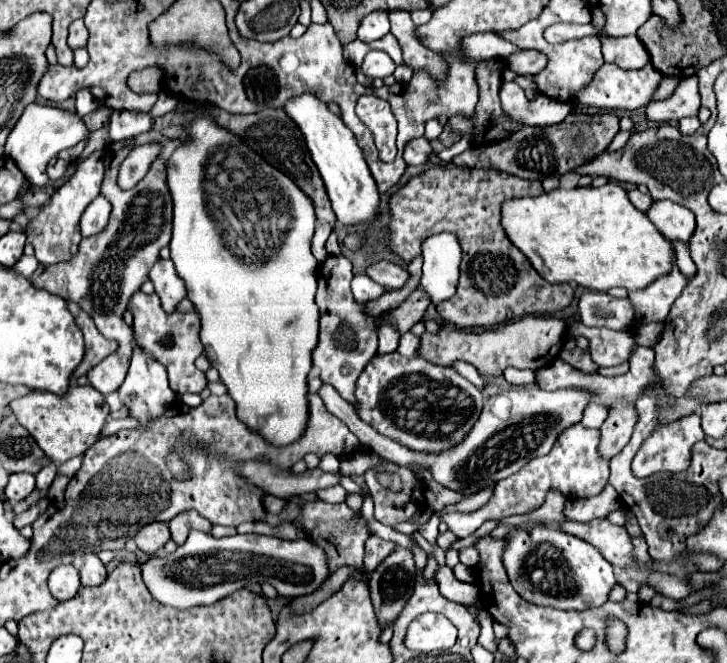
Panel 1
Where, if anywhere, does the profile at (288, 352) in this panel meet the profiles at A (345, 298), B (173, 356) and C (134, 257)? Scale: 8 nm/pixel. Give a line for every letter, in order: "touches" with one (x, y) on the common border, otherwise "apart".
A: touches (319, 314)
B: touches (199, 330)
C: touches (170, 192)

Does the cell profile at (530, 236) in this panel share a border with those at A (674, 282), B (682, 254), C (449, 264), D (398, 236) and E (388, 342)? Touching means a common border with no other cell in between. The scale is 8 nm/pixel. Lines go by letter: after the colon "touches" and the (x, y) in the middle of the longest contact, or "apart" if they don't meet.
A: touches (653, 280)
B: touches (674, 249)
C: apart
D: touches (519, 248)
E: apart

